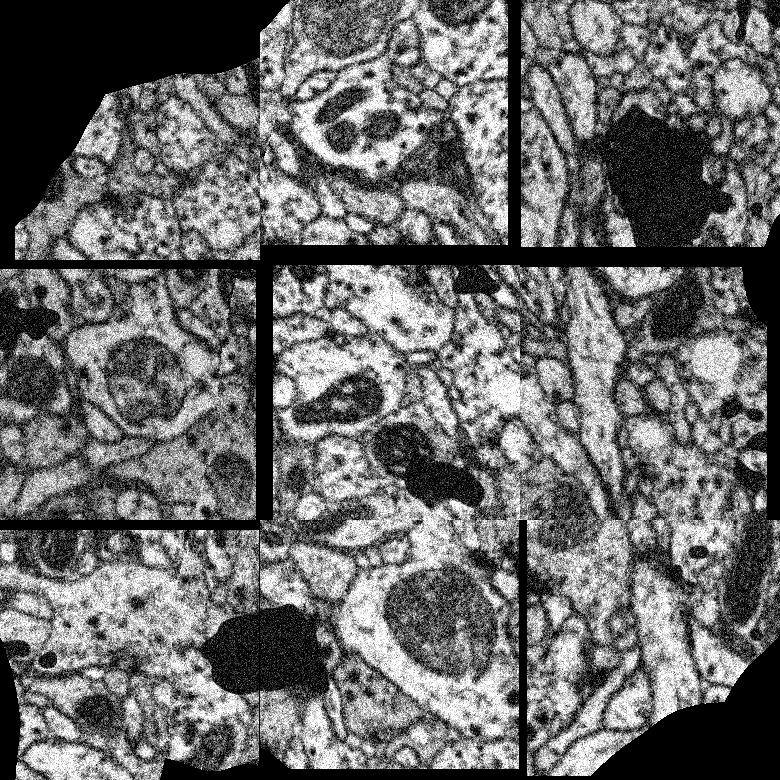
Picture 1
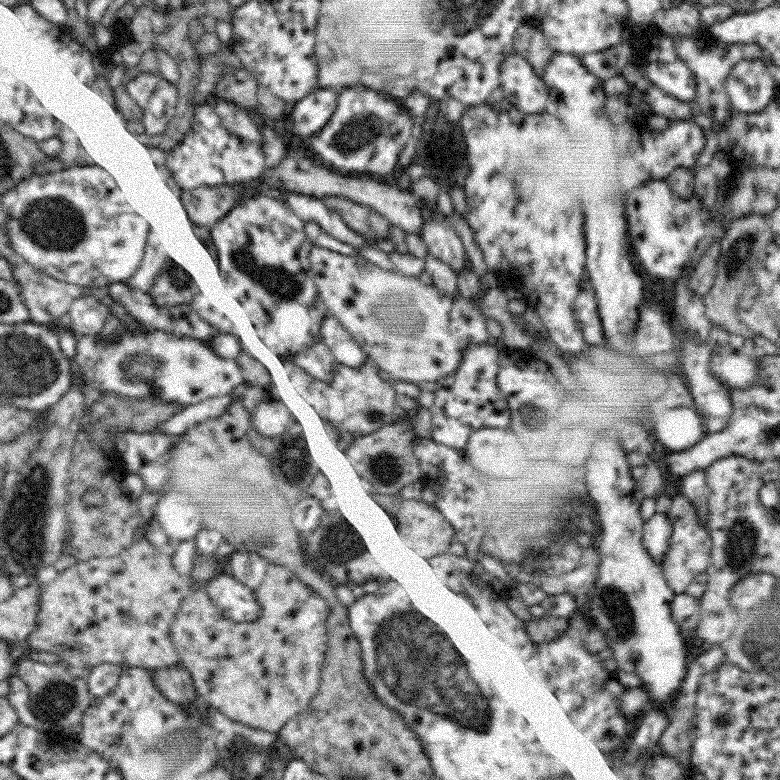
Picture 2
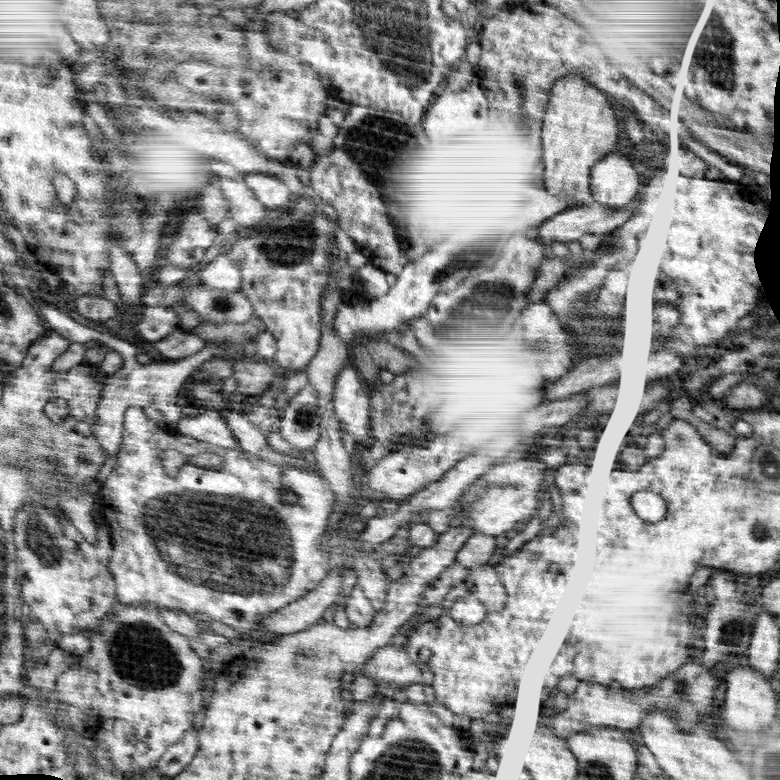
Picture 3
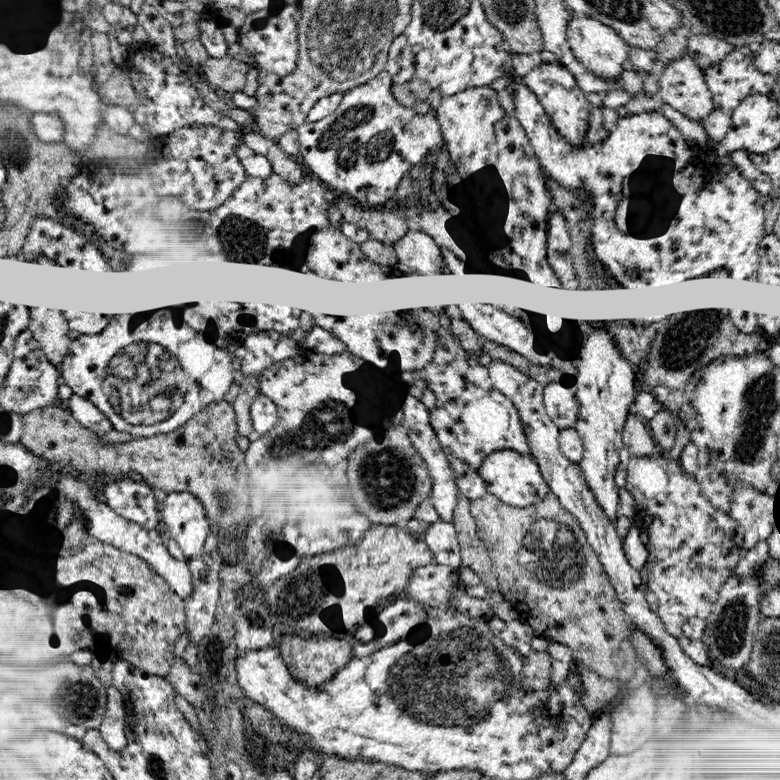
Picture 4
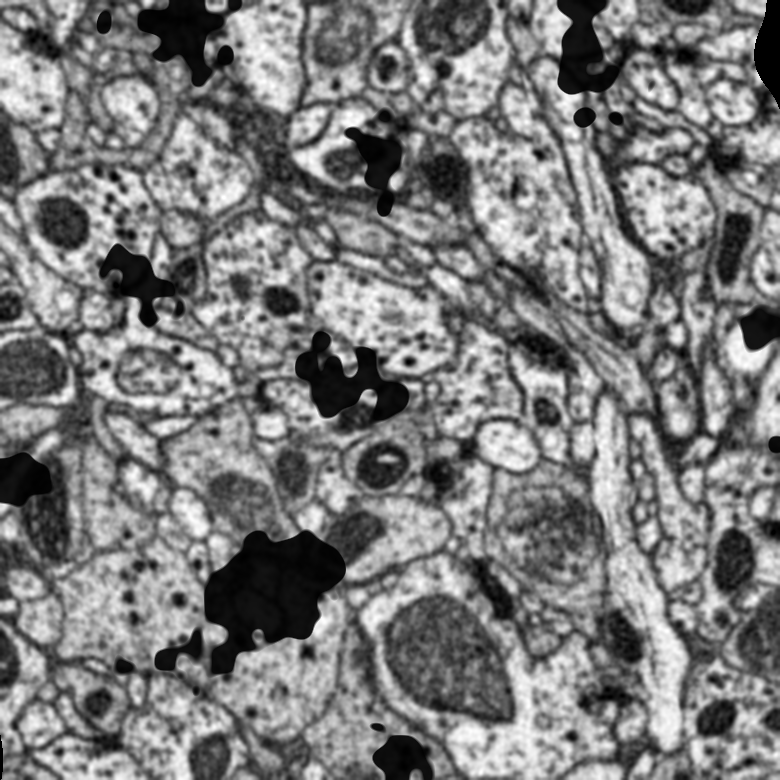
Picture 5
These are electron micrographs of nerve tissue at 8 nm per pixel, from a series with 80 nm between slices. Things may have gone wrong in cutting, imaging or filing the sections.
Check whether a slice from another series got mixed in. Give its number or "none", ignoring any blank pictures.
3

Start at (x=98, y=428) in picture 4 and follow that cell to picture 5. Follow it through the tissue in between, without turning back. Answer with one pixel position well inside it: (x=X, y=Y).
(x=144, y=448)

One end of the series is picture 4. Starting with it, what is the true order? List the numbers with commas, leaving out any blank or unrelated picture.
4, 1, 5, 2

